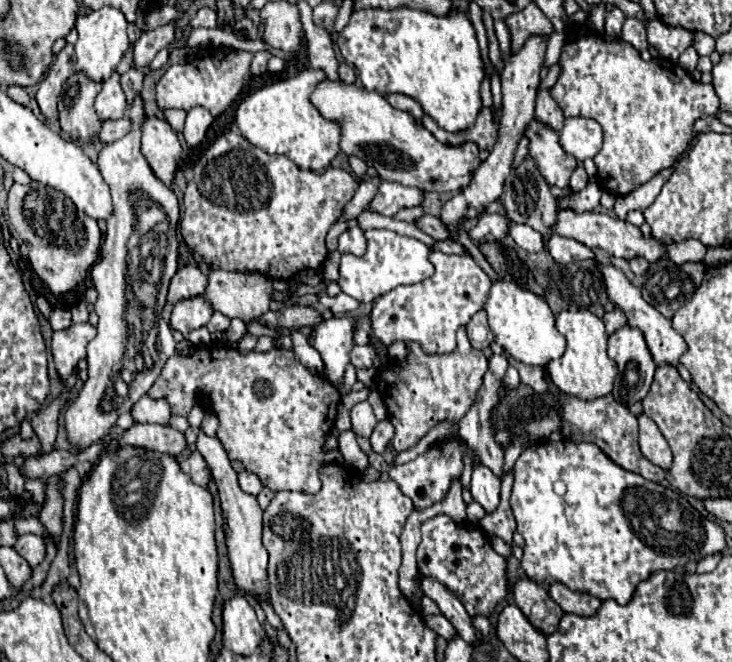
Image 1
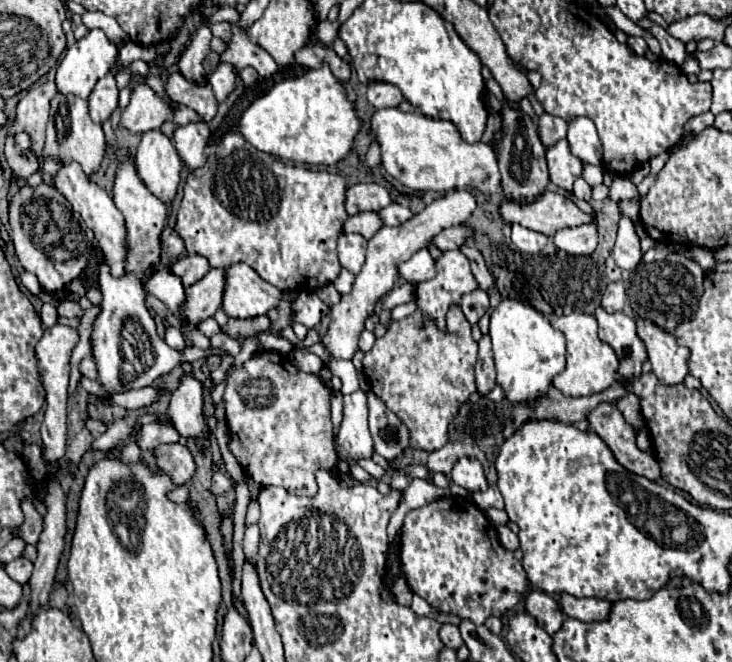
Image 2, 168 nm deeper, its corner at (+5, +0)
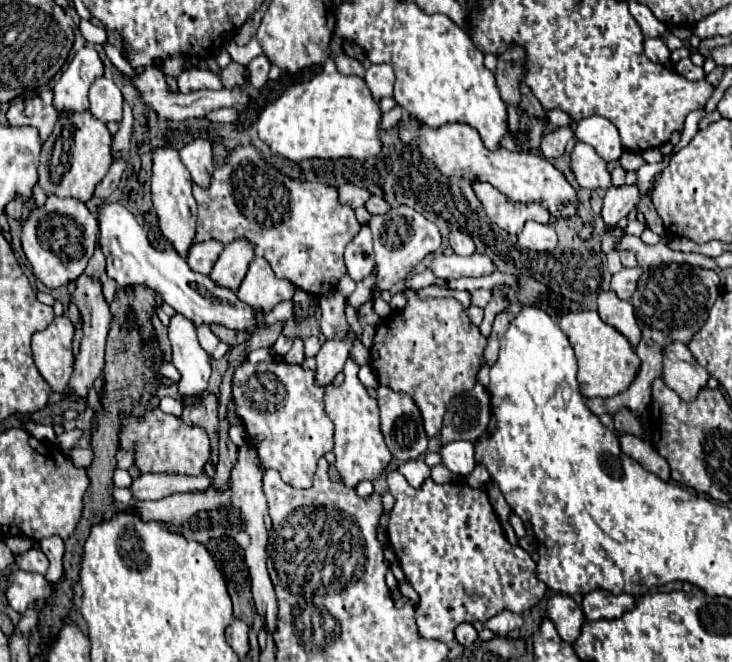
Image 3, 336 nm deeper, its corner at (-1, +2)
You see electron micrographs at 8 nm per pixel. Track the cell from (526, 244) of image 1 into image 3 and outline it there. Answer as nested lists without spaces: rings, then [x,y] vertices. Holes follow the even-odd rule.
[[[526,222],[522,232],[518,234],[518,244],[528,250],[552,250],[556,248],[556,232],[552,224],[538,224],[538,222]]]

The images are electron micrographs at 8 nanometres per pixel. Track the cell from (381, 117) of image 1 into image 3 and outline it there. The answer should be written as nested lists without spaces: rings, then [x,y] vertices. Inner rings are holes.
[[[404,114],[400,120],[398,138],[404,152],[418,152],[422,158],[434,164],[444,176],[452,176],[452,178],[458,176],[470,182],[484,180],[514,202],[540,202],[542,206],[550,210],[552,220],[558,216],[570,216],[572,212],[576,212],[574,188],[546,158],[538,154],[510,152],[502,146],[496,150],[488,150],[482,144],[480,134],[468,124],[454,122],[454,124],[444,124],[440,128],[430,128],[410,118],[408,114]]]

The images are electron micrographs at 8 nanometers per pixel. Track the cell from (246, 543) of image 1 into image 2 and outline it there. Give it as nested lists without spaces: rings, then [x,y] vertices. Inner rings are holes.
[[[182,374],[178,388],[170,396],[168,414],[184,438],[208,436],[202,416],[202,382],[194,374]]]

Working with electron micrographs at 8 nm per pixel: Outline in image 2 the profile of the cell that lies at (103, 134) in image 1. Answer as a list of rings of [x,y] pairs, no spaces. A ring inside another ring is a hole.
[[[146,80],[138,82],[130,92],[130,102],[122,112],[120,124],[130,132],[148,132],[160,128],[164,122],[172,120],[176,110],[176,102],[172,98],[158,96]]]

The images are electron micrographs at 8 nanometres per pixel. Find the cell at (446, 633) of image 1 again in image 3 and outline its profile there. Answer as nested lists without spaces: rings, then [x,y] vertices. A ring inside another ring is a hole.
[[[458,624],[456,630],[454,630],[454,636],[456,636],[458,644],[468,646],[468,644],[472,644],[478,638],[478,632],[474,630],[472,624]]]

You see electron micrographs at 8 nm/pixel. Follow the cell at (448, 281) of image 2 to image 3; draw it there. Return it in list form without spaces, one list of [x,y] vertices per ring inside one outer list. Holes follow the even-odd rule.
[[[450,232],[448,238],[450,238],[450,246],[452,246],[454,254],[470,256],[474,252],[474,242],[472,242],[470,236],[466,236],[462,232]]]

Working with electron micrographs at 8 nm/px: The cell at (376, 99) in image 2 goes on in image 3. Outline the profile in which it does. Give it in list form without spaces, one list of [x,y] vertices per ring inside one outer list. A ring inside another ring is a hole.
[[[372,64],[364,76],[374,100],[394,94],[394,70],[390,64]]]

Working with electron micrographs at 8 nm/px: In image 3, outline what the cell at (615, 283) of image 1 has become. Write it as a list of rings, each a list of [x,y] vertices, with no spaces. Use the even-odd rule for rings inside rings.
[[[672,342],[664,346],[662,380],[684,400],[692,400],[708,382],[708,370],[692,356],[686,344]]]

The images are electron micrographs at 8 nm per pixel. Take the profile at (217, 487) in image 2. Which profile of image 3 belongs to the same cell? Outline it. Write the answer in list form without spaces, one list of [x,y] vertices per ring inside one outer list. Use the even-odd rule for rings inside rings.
[[[142,474],[132,482],[130,490],[136,500],[160,500],[164,496],[180,494],[180,492],[204,492],[208,484],[214,484],[214,480],[206,474],[200,476]]]

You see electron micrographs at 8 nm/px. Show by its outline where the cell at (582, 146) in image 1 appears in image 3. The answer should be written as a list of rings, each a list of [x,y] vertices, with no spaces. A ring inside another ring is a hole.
[[[590,116],[576,124],[576,138],[584,144],[590,144],[600,158],[614,162],[624,152],[620,146],[618,130],[602,116]]]

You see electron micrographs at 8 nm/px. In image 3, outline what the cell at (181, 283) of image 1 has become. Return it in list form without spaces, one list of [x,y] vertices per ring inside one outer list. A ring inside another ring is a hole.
[[[208,240],[208,242],[202,242],[202,244],[194,244],[190,250],[188,250],[188,256],[186,256],[186,262],[192,270],[200,272],[200,274],[210,274],[214,262],[218,260],[222,252],[222,244],[218,240]]]

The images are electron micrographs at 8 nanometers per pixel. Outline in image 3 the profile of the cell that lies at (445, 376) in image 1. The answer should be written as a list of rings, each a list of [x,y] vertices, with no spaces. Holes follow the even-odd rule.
[[[404,292],[408,298],[406,306],[400,312],[394,312],[388,316],[378,328],[376,338],[370,348],[372,356],[372,370],[378,376],[378,382],[382,386],[392,388],[394,392],[404,392],[412,396],[416,406],[420,408],[426,434],[430,438],[440,434],[442,428],[442,416],[446,412],[446,406],[458,392],[472,390],[476,386],[476,374],[484,366],[484,348],[486,348],[486,336],[480,334],[480,328],[474,326],[466,314],[466,308],[452,296],[448,298],[428,298],[420,300],[414,292]]]

